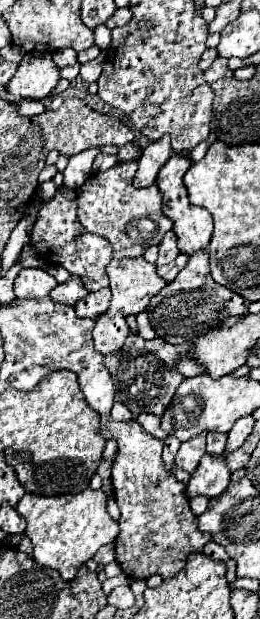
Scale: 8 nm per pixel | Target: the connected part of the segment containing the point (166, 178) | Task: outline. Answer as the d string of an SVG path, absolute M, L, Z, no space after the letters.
M173 154L171 156L171 160L161 168L161 172L159 172L159 176L157 176L157 188L159 188L159 192L161 192L161 196L163 196L163 212L173 220L173 232L177 234L177 238L179 238L179 250L183 252L183 254L187 254L187 256L191 256L191 254L195 254L197 250L203 250L203 248L207 248L207 242L211 240L211 234L213 234L213 220L211 220L211 214L205 210L205 208L201 208L201 206L195 206L195 204L191 204L189 202L189 198L187 198L187 188L185 188L185 184L183 184L183 176L185 176L185 172L189 170L189 166L191 166L191 160L187 158L187 156L181 156L181 154Z

